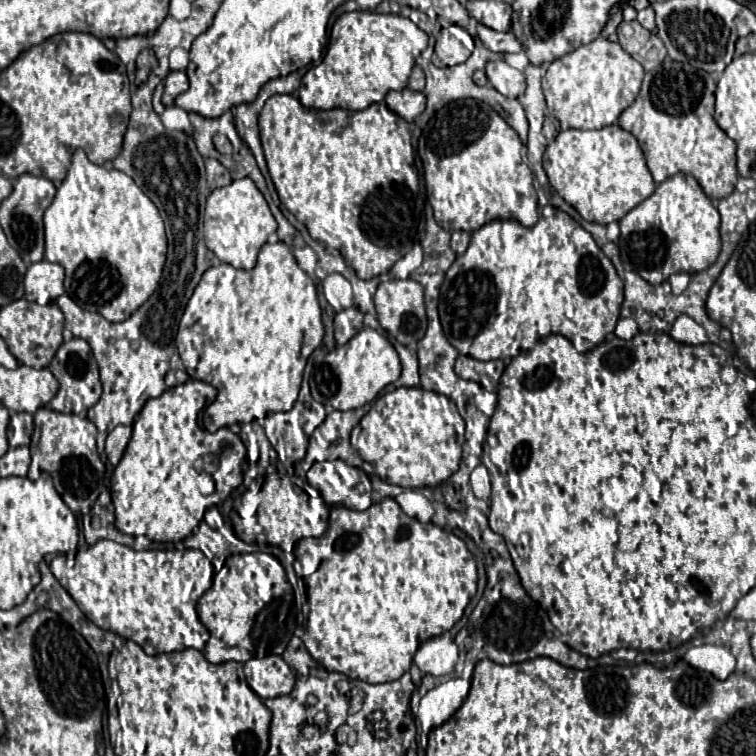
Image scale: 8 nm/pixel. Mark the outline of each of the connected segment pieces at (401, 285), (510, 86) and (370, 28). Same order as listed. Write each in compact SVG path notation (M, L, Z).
M410 278L382 282L374 294L374 304L376 304L380 326L392 338L396 338L396 342L400 342L402 346L414 346L418 340L424 338L428 320L426 320L426 308L424 308L424 290L418 282Z
M504 60L488 62L486 74L488 74L488 80L492 82L492 86L500 94L504 94L508 98L520 98L524 94L524 88L526 88L524 74L512 66L508 66Z
M346 12L332 26L321 64L304 74L298 98L306 108L364 110L372 102L384 100L390 90L402 90L408 84L414 60L426 44L426 32L410 18L398 14Z

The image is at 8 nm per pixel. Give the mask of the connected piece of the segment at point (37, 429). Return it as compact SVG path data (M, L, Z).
M46 406L34 414L34 434L32 444L29 444L31 463L27 476L37 480L42 472L48 472L56 492L74 514L90 512L92 500L96 502L104 490L104 464L98 452L94 452L94 438L96 426L88 418L76 414L60 414Z

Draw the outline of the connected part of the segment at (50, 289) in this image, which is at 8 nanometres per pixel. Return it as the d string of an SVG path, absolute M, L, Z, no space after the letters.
M48 260L36 262L28 266L24 276L24 298L36 304L50 304L58 296L64 294L64 270L60 264L52 264Z

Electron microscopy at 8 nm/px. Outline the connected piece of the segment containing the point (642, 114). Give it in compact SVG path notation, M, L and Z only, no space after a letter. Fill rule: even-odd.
M666 58L644 76L638 98L620 114L618 124L640 142L656 184L684 172L692 174L710 198L732 194L738 180L736 142L714 120L714 90L716 82L710 74Z

